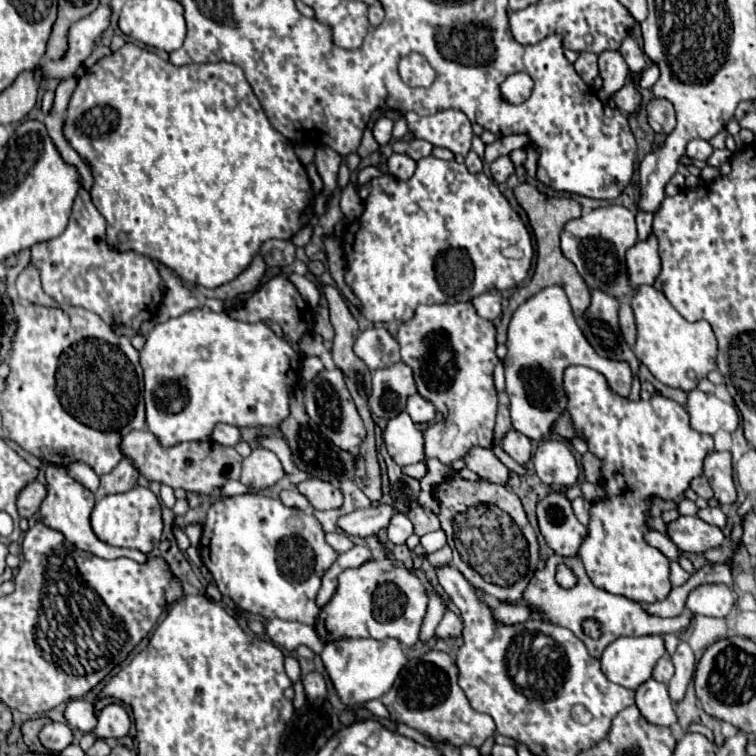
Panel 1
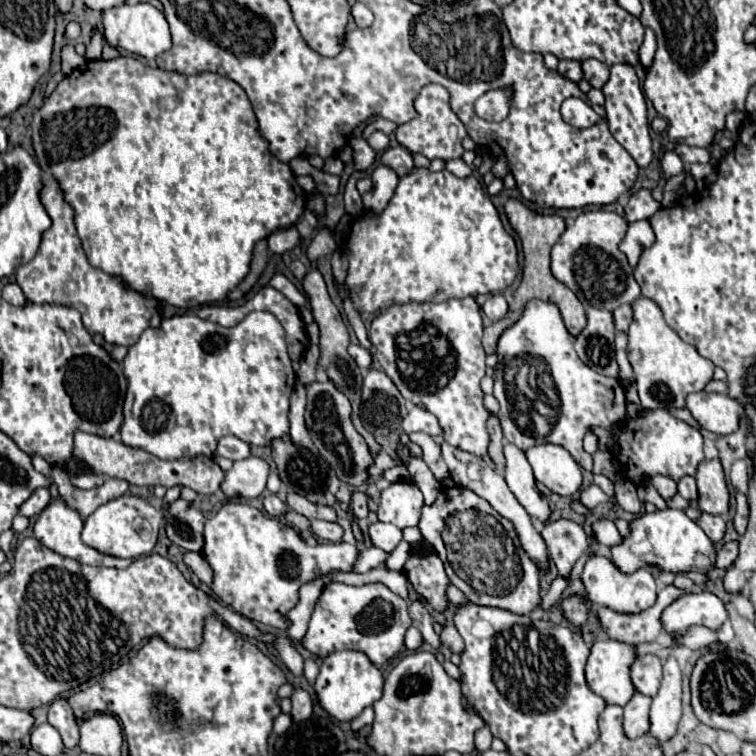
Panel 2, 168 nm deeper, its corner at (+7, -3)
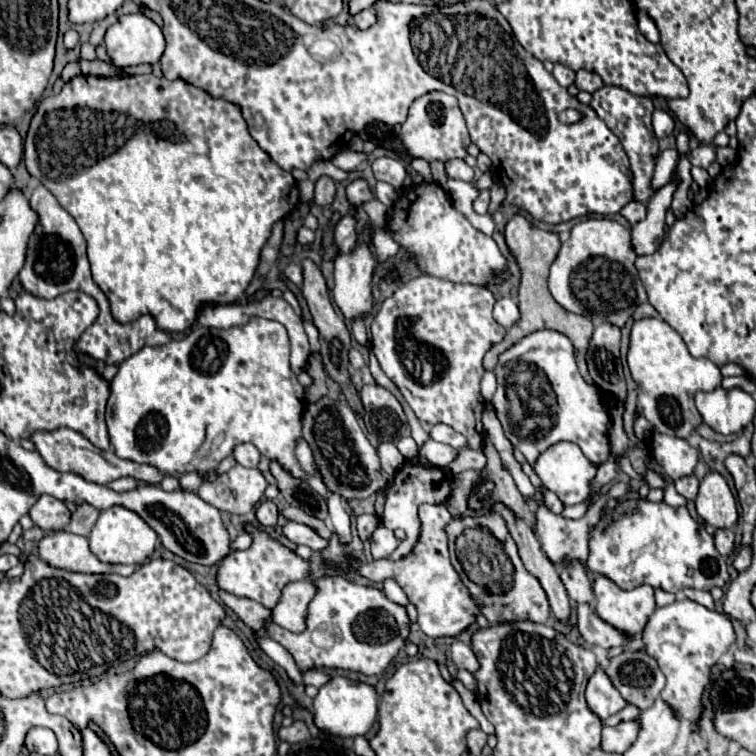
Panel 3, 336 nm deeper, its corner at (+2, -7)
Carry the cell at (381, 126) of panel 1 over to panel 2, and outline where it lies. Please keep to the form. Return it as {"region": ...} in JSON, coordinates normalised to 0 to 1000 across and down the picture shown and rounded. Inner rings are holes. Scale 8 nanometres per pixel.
{"region":[[[464,183],[462,190],[470,198],[470,222],[472,225],[485,225],[493,214],[496,214],[496,198],[488,193],[488,188],[483,183]]]}

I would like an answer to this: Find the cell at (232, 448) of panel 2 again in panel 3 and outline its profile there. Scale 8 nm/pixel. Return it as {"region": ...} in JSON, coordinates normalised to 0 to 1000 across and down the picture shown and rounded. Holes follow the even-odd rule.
{"region":[[[317,587],[310,595],[310,606],[315,608],[315,614],[320,614],[325,619],[339,619],[344,611],[344,598],[336,587]]]}

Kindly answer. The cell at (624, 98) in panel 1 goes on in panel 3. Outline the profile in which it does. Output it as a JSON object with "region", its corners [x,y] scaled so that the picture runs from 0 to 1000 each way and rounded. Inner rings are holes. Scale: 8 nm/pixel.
{"region":[[[796,114],[791,122],[783,124],[780,143],[817,180],[825,201],[831,204],[833,225],[836,225],[839,265],[841,267],[857,267],[857,262],[865,257],[860,238],[862,238],[865,214],[868,214],[868,206],[870,206],[870,183],[865,180],[865,172],[862,172],[862,148],[865,148],[862,132],[854,132],[849,127],[833,127],[833,122],[828,122],[823,116]]]}

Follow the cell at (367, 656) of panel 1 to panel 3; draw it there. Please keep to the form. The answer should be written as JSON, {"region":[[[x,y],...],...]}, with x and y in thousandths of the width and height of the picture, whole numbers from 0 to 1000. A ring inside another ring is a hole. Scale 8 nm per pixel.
{"region":[[[444,894],[434,905],[429,905],[421,921],[415,923],[415,958],[423,966],[437,968],[442,974],[452,976],[479,974],[492,963],[497,952],[497,937],[500,937],[500,921],[492,907],[455,894]]]}

